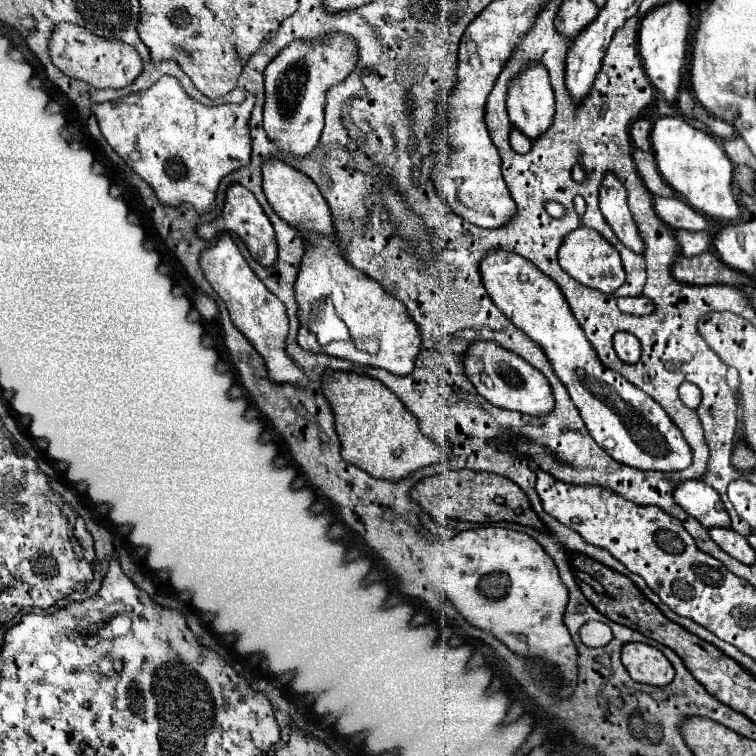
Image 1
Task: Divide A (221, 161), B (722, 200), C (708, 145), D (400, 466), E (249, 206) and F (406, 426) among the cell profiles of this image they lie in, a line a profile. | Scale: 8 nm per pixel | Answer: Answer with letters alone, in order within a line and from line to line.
A
B C
D F
E

